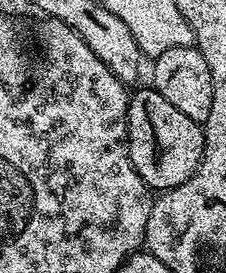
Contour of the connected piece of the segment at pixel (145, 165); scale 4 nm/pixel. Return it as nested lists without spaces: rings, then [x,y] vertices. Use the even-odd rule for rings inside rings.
[[[146,88],[130,94],[126,113],[126,143],[132,168],[136,168],[140,180],[144,180],[151,191],[165,192],[184,184],[194,175],[204,152],[206,132],[199,123],[188,120],[184,112],[172,108],[160,92]]]

